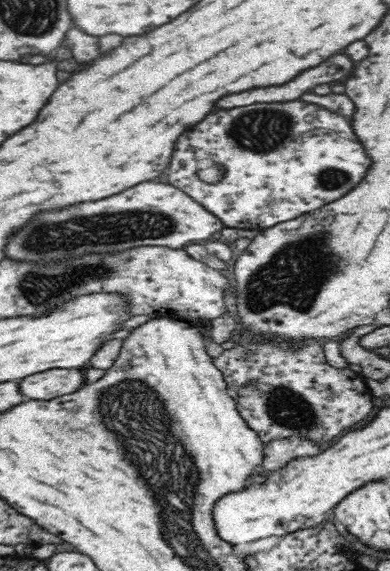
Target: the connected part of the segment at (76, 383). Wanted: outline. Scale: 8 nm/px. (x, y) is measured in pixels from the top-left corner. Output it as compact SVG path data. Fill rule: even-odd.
M47 369L45 373L35 373L19 381L23 395L29 400L55 399L75 393L86 383L82 369Z

